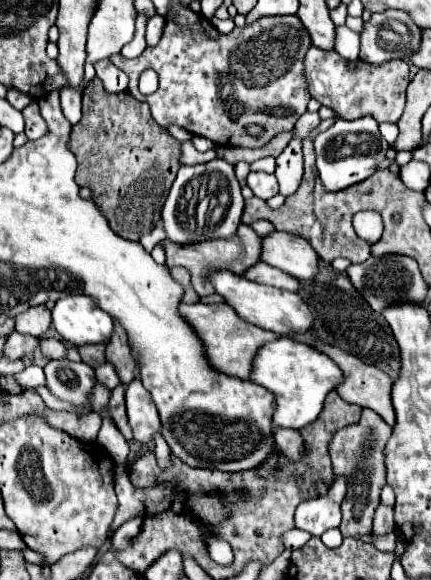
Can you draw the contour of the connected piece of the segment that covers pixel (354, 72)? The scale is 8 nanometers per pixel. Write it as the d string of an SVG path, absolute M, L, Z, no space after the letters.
M315 46L305 56L305 76L311 96L331 108L337 118L357 120L373 116L377 122L397 122L405 106L405 90L409 84L409 66L405 60L391 60L371 66L361 60L345 60L335 50L325 52Z

